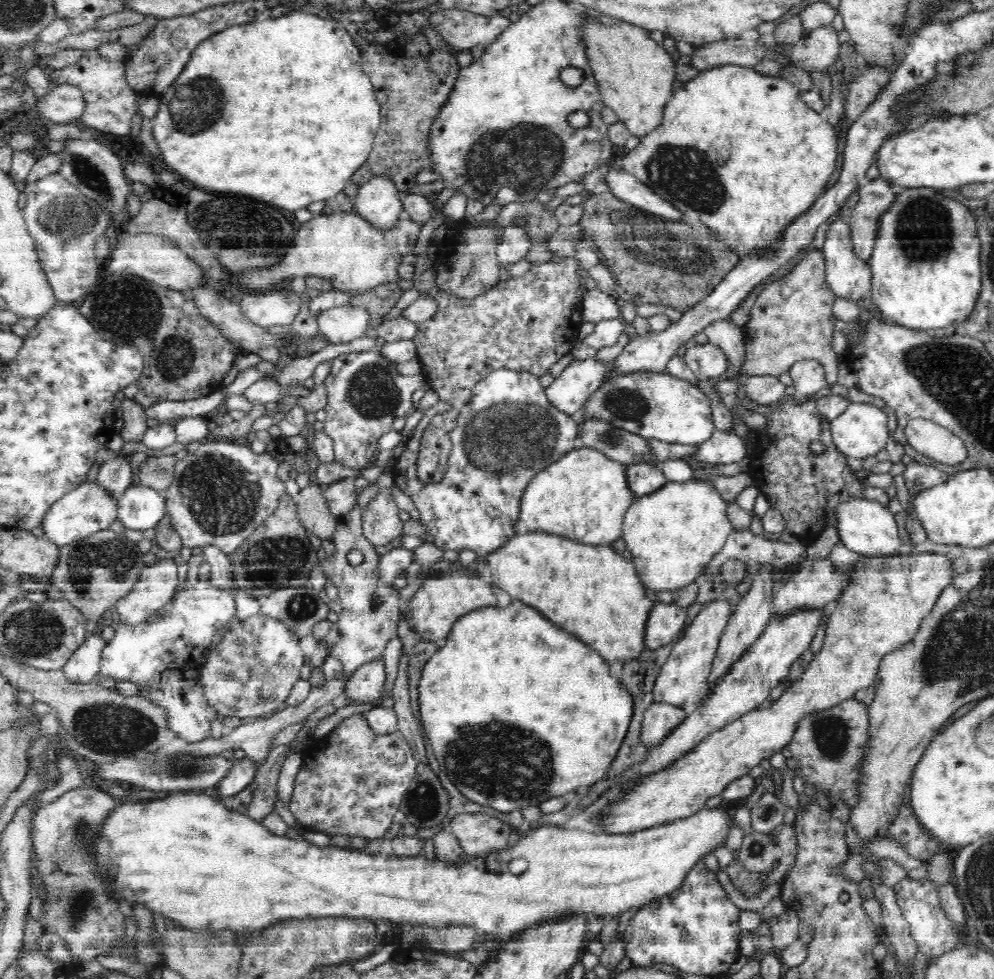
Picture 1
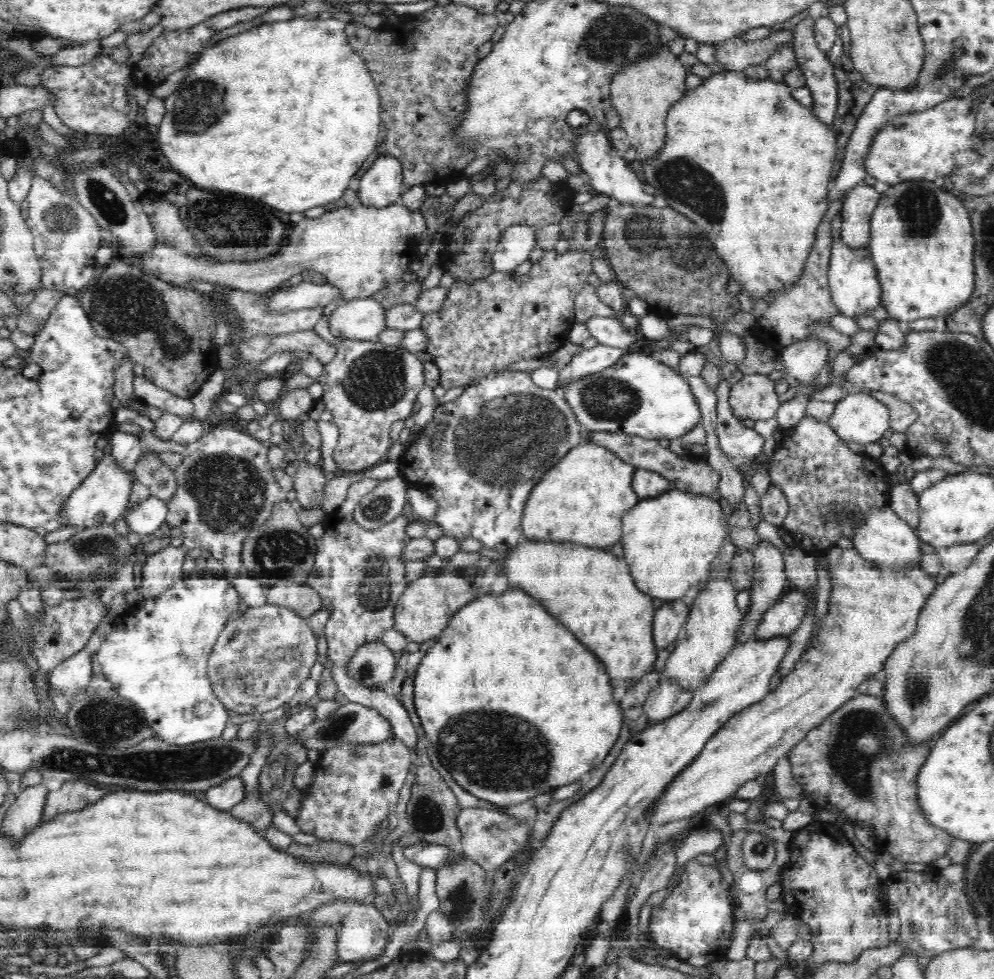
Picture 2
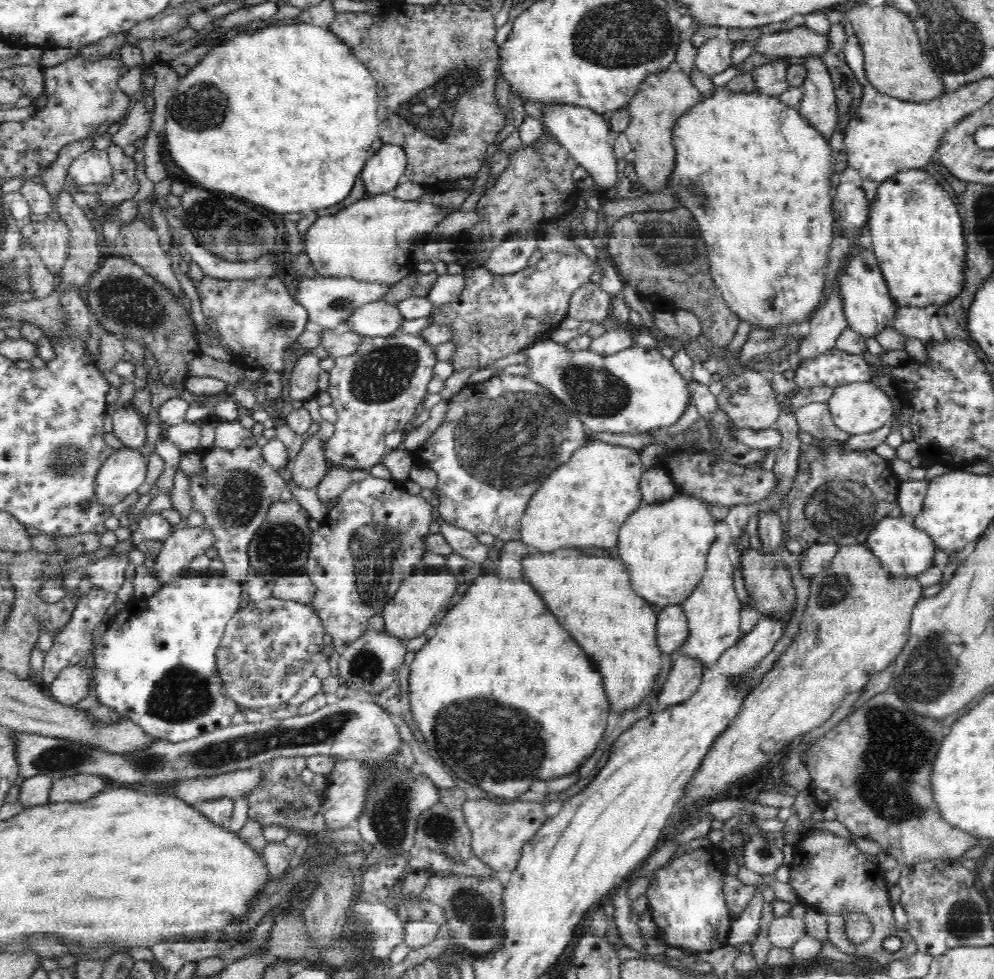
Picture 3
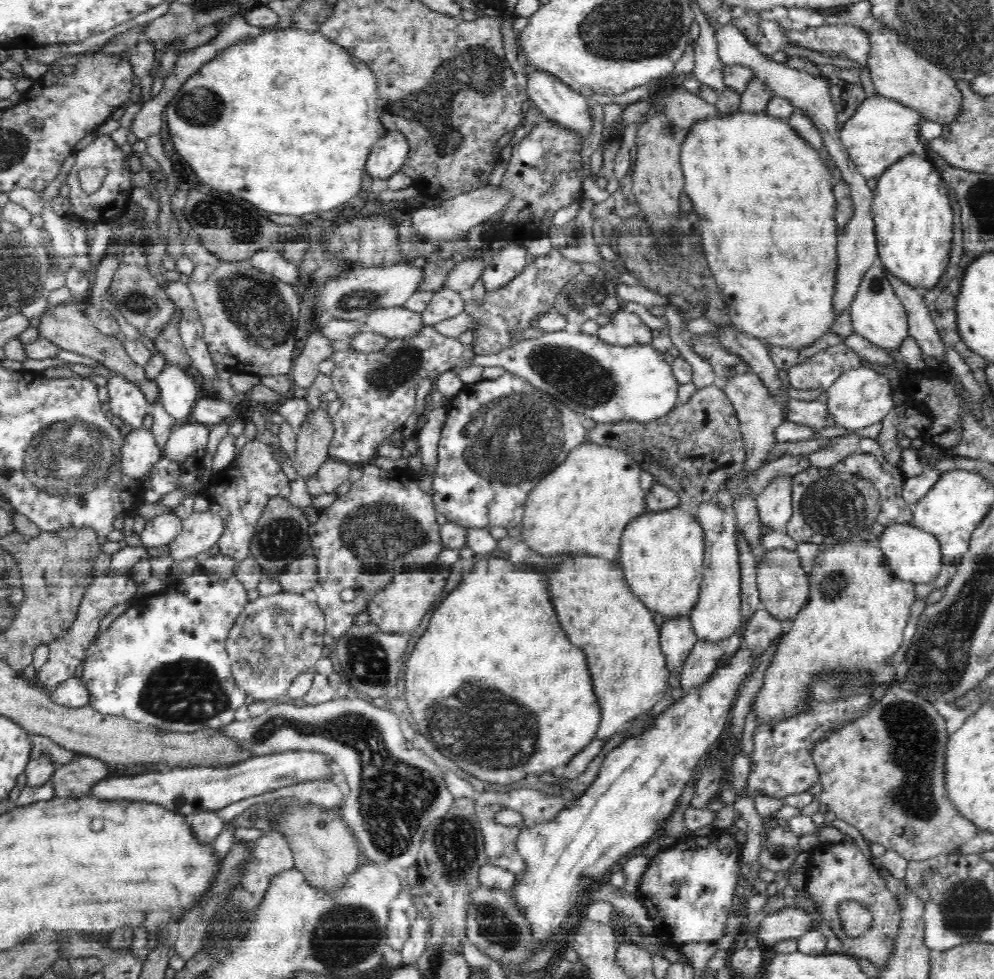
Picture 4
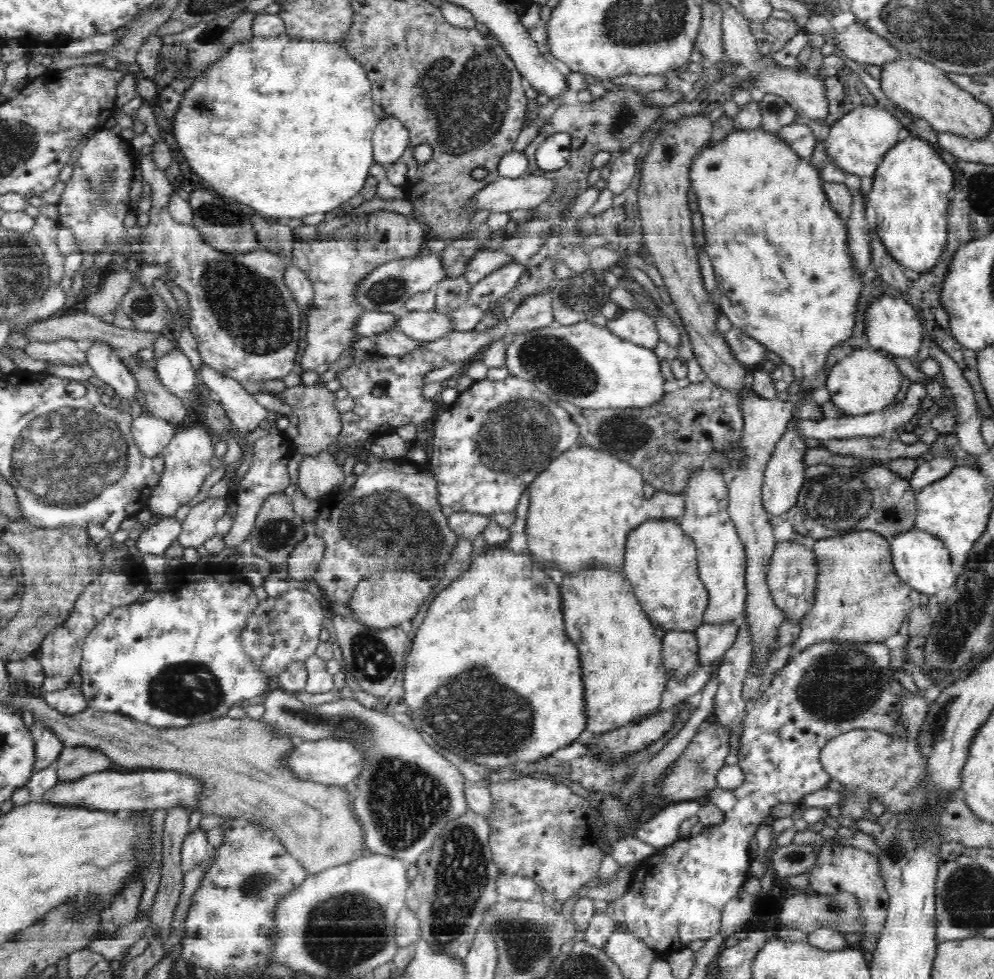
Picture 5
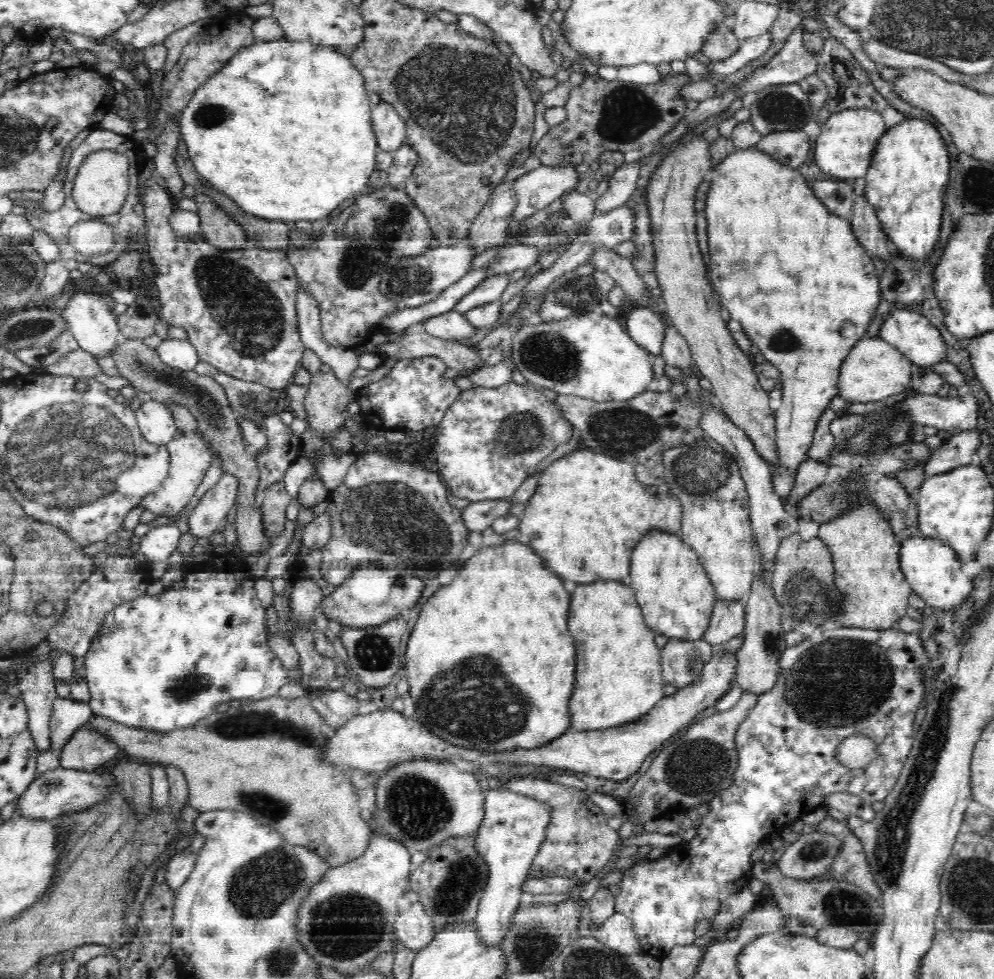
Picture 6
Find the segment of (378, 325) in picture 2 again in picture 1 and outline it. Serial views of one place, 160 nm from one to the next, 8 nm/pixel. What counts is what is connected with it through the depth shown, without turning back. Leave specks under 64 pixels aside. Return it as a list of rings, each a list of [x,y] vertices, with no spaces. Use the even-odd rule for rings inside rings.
[[[347,306],[326,310],[317,318],[319,334],[328,343],[340,344],[364,337],[370,328],[370,315],[362,307]]]

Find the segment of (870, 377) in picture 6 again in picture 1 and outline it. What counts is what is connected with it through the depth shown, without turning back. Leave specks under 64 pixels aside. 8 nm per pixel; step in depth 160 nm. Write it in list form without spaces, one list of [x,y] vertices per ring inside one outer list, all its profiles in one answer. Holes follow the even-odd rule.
[[[850,402],[838,418],[831,420],[833,442],[848,459],[854,458],[863,462],[867,457],[877,455],[892,440],[887,422],[888,416],[882,408],[871,403]]]

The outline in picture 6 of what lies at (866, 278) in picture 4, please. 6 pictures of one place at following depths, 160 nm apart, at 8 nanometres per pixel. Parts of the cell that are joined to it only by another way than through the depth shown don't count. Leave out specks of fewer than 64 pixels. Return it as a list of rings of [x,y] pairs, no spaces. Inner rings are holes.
[[[898,308],[884,320],[878,337],[895,344],[916,368],[940,364],[949,357],[949,348],[940,330],[919,312]]]

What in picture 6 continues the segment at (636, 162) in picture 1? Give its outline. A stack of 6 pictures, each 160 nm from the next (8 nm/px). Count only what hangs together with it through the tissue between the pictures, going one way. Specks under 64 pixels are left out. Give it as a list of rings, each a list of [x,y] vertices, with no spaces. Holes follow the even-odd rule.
[[[748,147],[736,149],[731,152],[726,158],[723,158],[716,166],[711,167],[708,176],[710,181],[709,190],[706,196],[705,212],[707,222],[707,236],[710,256],[710,266],[708,266],[708,276],[714,294],[721,307],[730,311],[731,319],[736,320],[743,329],[743,332],[749,337],[750,341],[760,349],[760,353],[770,361],[772,365],[780,372],[782,378],[782,392],[784,392],[784,400],[782,400],[782,408],[775,413],[776,427],[776,447],[779,448],[779,458],[781,458],[780,466],[776,470],[772,470],[771,477],[774,481],[774,489],[780,498],[788,499],[792,488],[794,488],[794,478],[796,478],[796,470],[802,462],[809,460],[808,452],[813,444],[813,436],[819,418],[826,412],[830,406],[831,400],[838,396],[840,386],[840,377],[842,374],[842,366],[844,359],[851,353],[848,348],[853,348],[858,342],[864,338],[867,333],[868,324],[876,314],[876,308],[880,302],[880,285],[878,282],[877,270],[875,269],[874,260],[861,247],[853,228],[851,221],[847,218],[832,214],[822,201],[814,195],[810,184],[806,184],[806,179],[794,168],[784,166],[784,163],[778,162],[778,159],[762,153],[758,147]],[[784,230],[784,232],[782,232]],[[784,234],[784,240],[782,240]],[[784,252],[784,256],[782,256]],[[748,254],[748,256],[742,256]],[[750,254],[780,254],[780,256],[750,256]],[[724,282],[728,282],[728,290],[724,288]],[[746,286],[754,286],[754,292],[746,290]],[[734,288],[738,290],[734,290]],[[748,298],[748,304],[746,304]]]

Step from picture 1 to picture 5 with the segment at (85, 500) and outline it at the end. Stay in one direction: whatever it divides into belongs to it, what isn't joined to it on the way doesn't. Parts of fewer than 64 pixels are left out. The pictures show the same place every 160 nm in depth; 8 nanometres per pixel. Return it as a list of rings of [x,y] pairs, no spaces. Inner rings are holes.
[[[145,409],[135,411],[132,438],[136,440],[136,446],[145,456],[161,454],[168,446],[171,438],[175,436],[177,425],[167,419],[156,418]]]

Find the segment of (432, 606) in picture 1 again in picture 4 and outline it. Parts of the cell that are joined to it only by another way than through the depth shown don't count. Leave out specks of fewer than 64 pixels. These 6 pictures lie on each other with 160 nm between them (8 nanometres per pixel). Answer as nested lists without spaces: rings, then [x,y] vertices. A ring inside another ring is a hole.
[[[448,567],[438,572],[404,570],[396,573],[390,582],[369,600],[365,611],[372,622],[384,633],[414,632],[420,626],[422,618],[432,610],[432,606],[442,600],[442,592],[444,592],[448,574]]]

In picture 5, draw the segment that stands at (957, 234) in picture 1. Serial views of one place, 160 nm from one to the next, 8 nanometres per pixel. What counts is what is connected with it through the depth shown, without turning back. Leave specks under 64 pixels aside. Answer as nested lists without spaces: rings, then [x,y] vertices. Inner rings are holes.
[[[912,135],[904,142],[896,142],[884,154],[880,166],[873,174],[872,190],[866,198],[866,206],[875,210],[877,227],[875,234],[884,243],[887,253],[908,270],[922,273],[932,270],[947,244],[947,218],[949,192],[954,186],[954,173],[938,153],[938,148],[920,135]]]

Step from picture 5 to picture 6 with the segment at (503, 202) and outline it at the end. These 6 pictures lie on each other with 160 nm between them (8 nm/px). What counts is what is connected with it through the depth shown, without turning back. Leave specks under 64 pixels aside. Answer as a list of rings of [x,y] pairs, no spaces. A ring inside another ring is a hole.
[[[544,166],[526,172],[512,182],[517,196],[513,212],[516,221],[532,216],[539,209],[546,208],[562,193],[571,189],[584,176],[584,170],[574,166]]]

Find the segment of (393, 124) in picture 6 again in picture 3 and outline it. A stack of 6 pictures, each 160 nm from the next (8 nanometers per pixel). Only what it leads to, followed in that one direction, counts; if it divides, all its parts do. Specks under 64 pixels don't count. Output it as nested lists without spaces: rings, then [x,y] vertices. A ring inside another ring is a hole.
[[[395,143],[384,144],[361,170],[365,191],[369,196],[392,193],[405,174],[407,153]]]

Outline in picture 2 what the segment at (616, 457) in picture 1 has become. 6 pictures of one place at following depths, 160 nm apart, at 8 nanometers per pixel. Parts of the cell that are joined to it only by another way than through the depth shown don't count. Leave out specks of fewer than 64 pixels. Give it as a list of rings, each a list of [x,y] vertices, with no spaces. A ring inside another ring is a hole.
[[[591,431],[589,442],[598,443],[600,446],[611,448],[616,456],[624,460],[624,463],[630,463],[638,469],[644,469],[657,472],[670,481],[672,489],[696,495],[712,497],[720,501],[722,496],[719,493],[719,476],[708,464],[707,459],[695,460],[692,456],[679,458],[674,452],[663,448],[656,439],[647,439],[636,436],[636,434],[626,433],[597,433]]]

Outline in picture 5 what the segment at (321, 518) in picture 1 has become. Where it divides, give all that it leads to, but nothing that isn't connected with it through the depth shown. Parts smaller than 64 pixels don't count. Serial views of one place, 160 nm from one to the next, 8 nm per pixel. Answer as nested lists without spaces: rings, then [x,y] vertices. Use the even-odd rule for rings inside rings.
[[[315,384],[314,386],[296,386],[286,388],[278,395],[286,404],[292,407],[293,414],[298,418],[298,436],[293,440],[298,451],[304,456],[316,456],[327,451],[328,446],[334,444],[341,431],[340,410],[336,409],[336,396],[327,390],[326,386]]]

